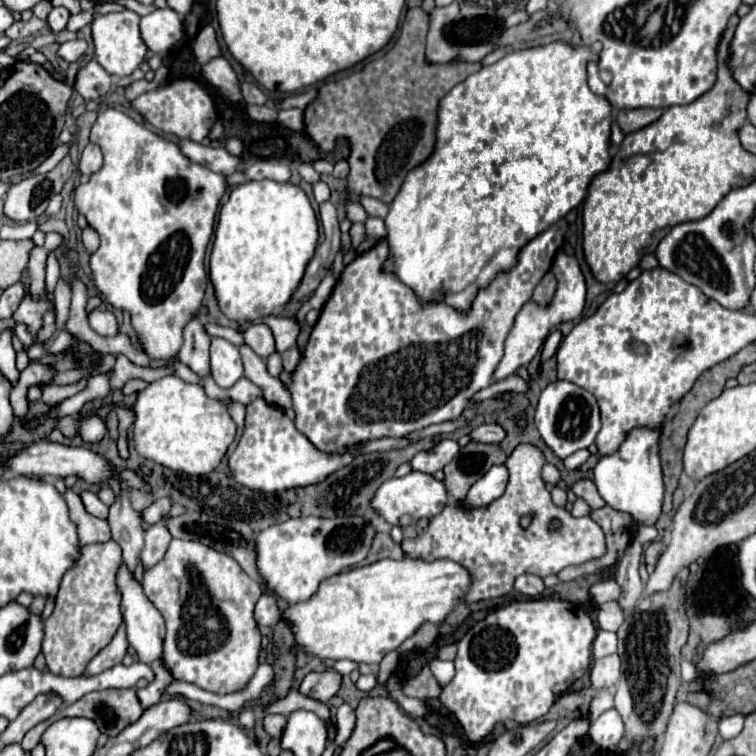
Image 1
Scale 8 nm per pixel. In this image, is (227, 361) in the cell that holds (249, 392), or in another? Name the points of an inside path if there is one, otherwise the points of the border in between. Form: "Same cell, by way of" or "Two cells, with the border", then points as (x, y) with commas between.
Two cells, with the border (227, 391), (231, 387), (233, 387), (233, 385), (235, 385), (235, 383), (237, 383), (237, 381), (241, 379), (241, 377), (244, 376)

